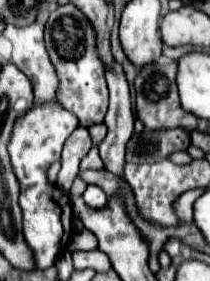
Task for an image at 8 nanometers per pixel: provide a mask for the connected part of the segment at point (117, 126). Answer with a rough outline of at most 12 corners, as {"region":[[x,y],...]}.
{"region":[[107,68],[109,132],[99,144],[107,172],[123,180],[133,112],[125,72]]}

